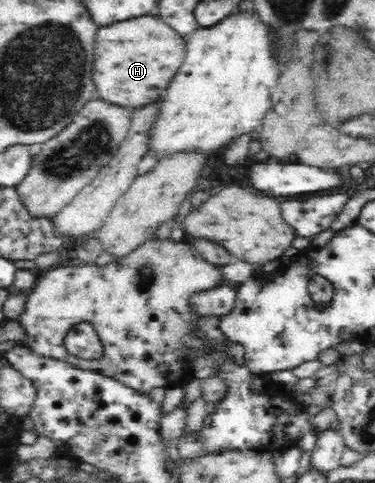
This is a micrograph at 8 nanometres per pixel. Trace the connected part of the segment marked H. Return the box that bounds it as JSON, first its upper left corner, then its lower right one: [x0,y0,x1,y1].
[94,16,184,108]

